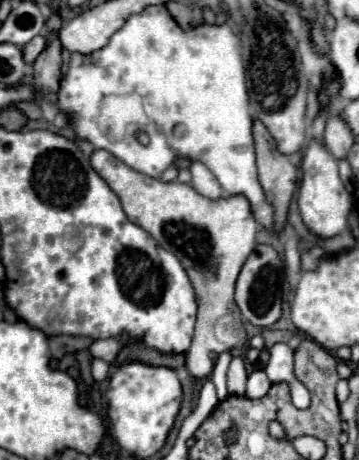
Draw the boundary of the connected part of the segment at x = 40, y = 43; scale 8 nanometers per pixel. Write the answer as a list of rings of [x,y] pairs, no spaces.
[[[38,35],[38,37],[34,37],[26,47],[24,47],[24,55],[26,55],[26,61],[28,63],[34,63],[36,59],[38,59],[38,55],[44,51],[44,47],[46,47],[46,39],[42,37],[42,35]]]

